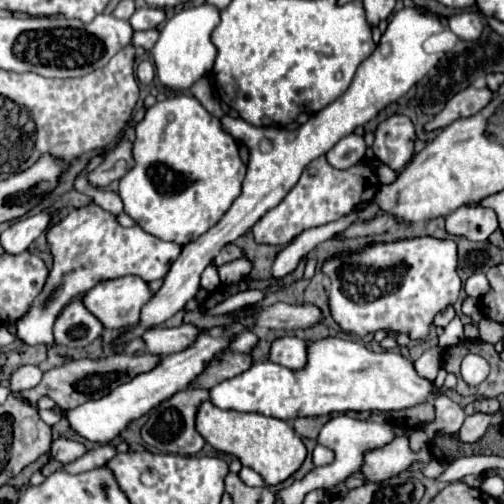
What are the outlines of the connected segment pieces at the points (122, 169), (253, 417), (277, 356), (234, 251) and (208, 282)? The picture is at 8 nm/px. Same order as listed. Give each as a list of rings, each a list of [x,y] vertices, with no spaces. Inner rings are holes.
[[[121,140],[117,144],[117,148],[107,154],[103,164],[99,164],[89,174],[89,182],[97,188],[105,188],[111,182],[121,180],[125,176],[125,172],[129,172],[133,168],[133,164],[135,164],[135,160],[133,160],[133,154],[131,154],[131,142]]]
[[[205,400],[197,408],[195,430],[215,450],[233,454],[241,460],[243,466],[249,466],[255,472],[259,472],[263,476],[265,484],[269,484],[269,486],[275,486],[275,484],[283,482],[285,478],[289,478],[303,464],[303,460],[307,456],[307,450],[305,450],[301,438],[285,420],[267,418],[263,414],[221,410],[215,404],[211,404],[209,400]]]
[[[283,336],[271,342],[271,350],[269,350],[269,360],[277,362],[281,366],[287,368],[303,368],[305,366],[305,348],[307,344],[295,336]]]
[[[227,244],[227,246],[219,252],[219,256],[215,258],[215,264],[217,264],[217,266],[223,266],[223,264],[233,262],[233,260],[237,260],[237,258],[243,258],[243,250],[241,250],[239,246],[235,246],[235,244]]]
[[[209,264],[203,274],[201,274],[201,286],[207,290],[207,292],[213,292],[217,286],[221,284],[219,280],[219,274],[217,274],[217,266],[215,264]]]

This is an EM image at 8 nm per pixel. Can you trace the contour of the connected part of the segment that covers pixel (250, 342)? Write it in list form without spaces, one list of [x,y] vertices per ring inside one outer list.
[[[247,330],[247,332],[239,334],[239,336],[233,340],[231,350],[233,350],[233,352],[249,352],[255,344],[257,344],[257,336],[255,336],[255,332]]]

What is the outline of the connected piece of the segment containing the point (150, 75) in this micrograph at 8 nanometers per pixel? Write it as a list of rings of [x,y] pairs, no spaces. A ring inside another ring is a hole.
[[[143,60],[139,66],[137,66],[137,78],[141,84],[151,84],[153,78],[155,78],[155,68],[149,60]]]

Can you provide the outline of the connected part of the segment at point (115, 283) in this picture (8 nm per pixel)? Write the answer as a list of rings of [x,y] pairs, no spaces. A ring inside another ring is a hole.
[[[123,276],[93,286],[83,298],[87,310],[95,314],[105,328],[135,326],[141,320],[141,308],[153,298],[153,292],[139,276]]]

